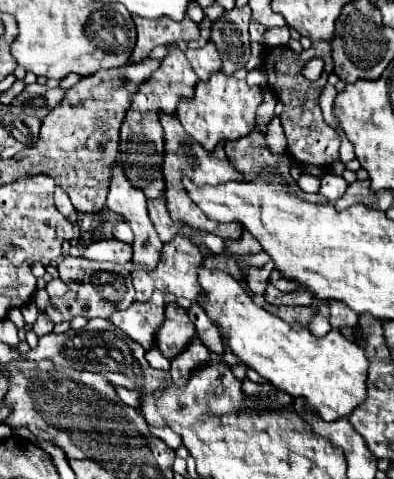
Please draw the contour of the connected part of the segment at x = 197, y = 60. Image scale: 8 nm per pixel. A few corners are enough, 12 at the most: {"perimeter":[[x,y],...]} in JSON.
{"perimeter":[[211,41],[201,49],[187,49],[199,81],[219,71],[221,57]]}

